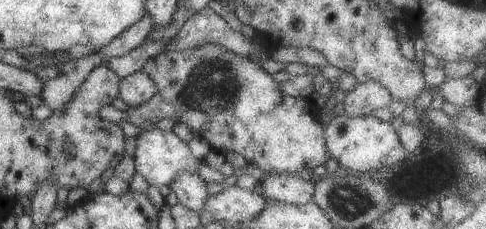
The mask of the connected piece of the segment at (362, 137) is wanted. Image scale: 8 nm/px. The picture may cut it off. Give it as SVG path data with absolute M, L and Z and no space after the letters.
M371 115L362 117L336 116L325 125L325 144L331 158L338 161L339 165L350 169L352 173L363 175L367 171L376 171L382 167L392 167L408 155L408 150L402 145L397 130L392 123L385 122Z

